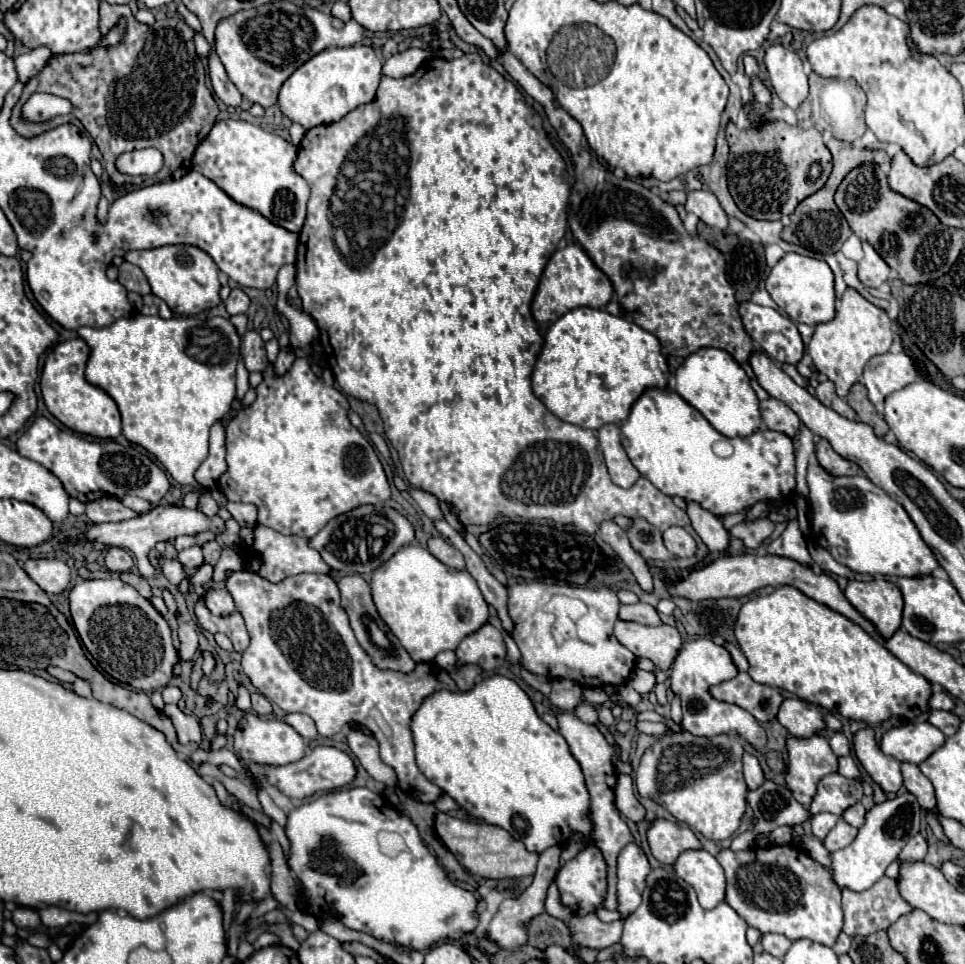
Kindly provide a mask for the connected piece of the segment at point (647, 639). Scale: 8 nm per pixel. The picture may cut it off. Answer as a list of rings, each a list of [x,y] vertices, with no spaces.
[[[620,619],[616,621],[614,635],[636,657],[648,657],[658,669],[668,669],[672,665],[682,643],[676,627],[670,625],[650,627]]]

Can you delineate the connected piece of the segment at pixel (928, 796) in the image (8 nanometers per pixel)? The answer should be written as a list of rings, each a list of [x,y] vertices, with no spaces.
[[[902,763],[902,777],[904,777],[904,787],[908,793],[912,793],[920,807],[928,813],[932,813],[936,819],[940,819],[940,813],[936,811],[936,793],[932,783],[922,775],[922,771],[912,765],[912,763]]]

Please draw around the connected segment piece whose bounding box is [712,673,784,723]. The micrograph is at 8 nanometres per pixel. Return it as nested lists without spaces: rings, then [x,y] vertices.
[[[738,673],[734,679],[724,681],[716,687],[712,687],[712,695],[720,701],[734,703],[746,711],[750,711],[760,723],[774,721],[778,715],[778,709],[784,701],[780,689],[760,685],[752,681],[748,673]]]

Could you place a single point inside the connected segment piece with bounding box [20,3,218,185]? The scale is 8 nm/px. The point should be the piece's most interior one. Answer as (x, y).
(150, 91)

